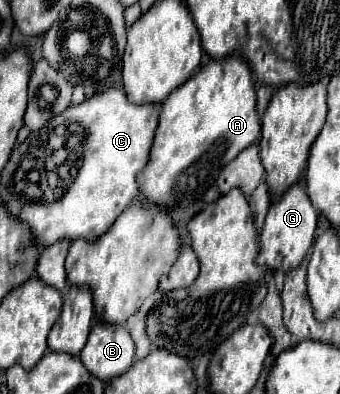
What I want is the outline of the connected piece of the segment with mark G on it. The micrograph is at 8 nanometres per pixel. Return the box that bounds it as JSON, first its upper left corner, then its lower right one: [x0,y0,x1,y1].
[258,182,318,270]

